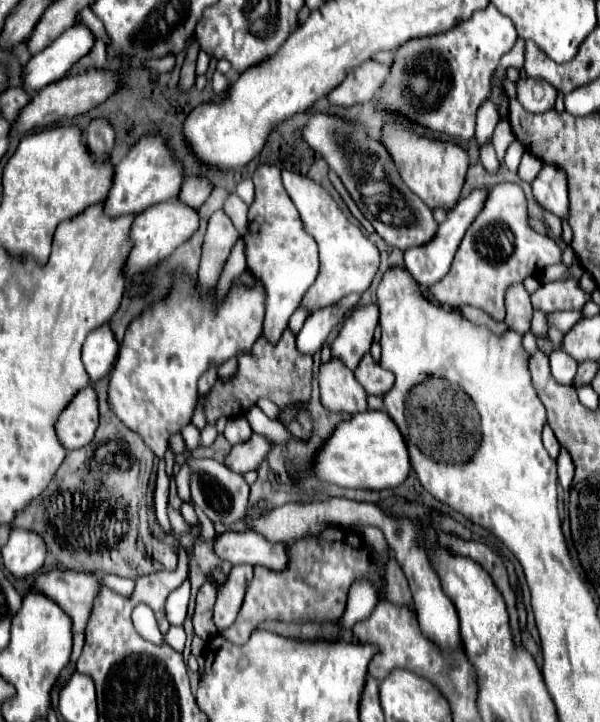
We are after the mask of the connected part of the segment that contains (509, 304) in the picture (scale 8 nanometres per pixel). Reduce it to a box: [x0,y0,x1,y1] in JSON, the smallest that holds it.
[504,284,532,334]

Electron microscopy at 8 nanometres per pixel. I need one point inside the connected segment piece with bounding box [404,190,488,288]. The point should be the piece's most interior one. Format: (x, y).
(429, 263)

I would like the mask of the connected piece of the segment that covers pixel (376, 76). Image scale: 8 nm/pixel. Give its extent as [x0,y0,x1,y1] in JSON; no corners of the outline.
[326,60,388,108]

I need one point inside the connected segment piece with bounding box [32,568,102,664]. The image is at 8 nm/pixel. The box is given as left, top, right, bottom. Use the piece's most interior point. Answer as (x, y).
(74, 592)

